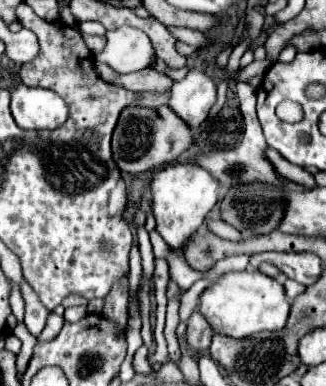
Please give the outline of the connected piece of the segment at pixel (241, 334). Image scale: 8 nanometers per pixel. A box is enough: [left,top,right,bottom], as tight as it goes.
[199,270,291,338]

